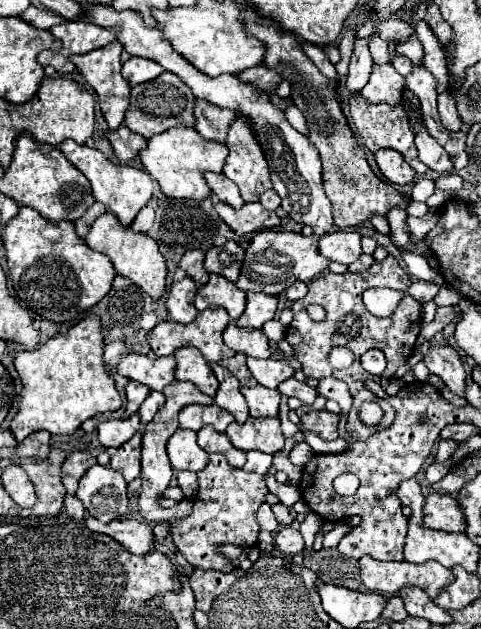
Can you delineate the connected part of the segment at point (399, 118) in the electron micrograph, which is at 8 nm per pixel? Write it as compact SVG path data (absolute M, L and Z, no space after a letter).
M349 95L349 113L351 113L351 123L357 131L357 135L361 135L361 143L369 149L369 151L377 151L377 149L383 149L383 147L391 147L395 151L399 151L405 161L419 173L427 173L429 167L425 163L419 161L419 155L417 155L417 147L413 143L413 131L411 131L411 125L409 125L409 119L407 119L407 113L405 113L405 107L403 103L397 107L397 109L389 109L389 105L365 105L363 97L357 95Z

